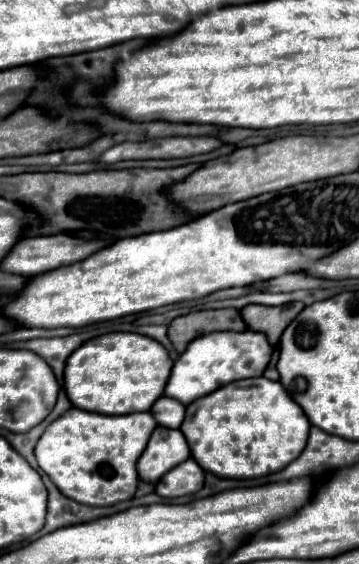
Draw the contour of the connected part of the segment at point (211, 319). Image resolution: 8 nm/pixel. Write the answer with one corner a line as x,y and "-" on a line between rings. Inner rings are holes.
236,308
200,310
200,312
190,312
186,316
174,318
168,326
168,338
174,344
176,352
182,354
186,346
202,334
210,334
216,330
242,332
244,328
246,328
244,320
240,318
240,312

